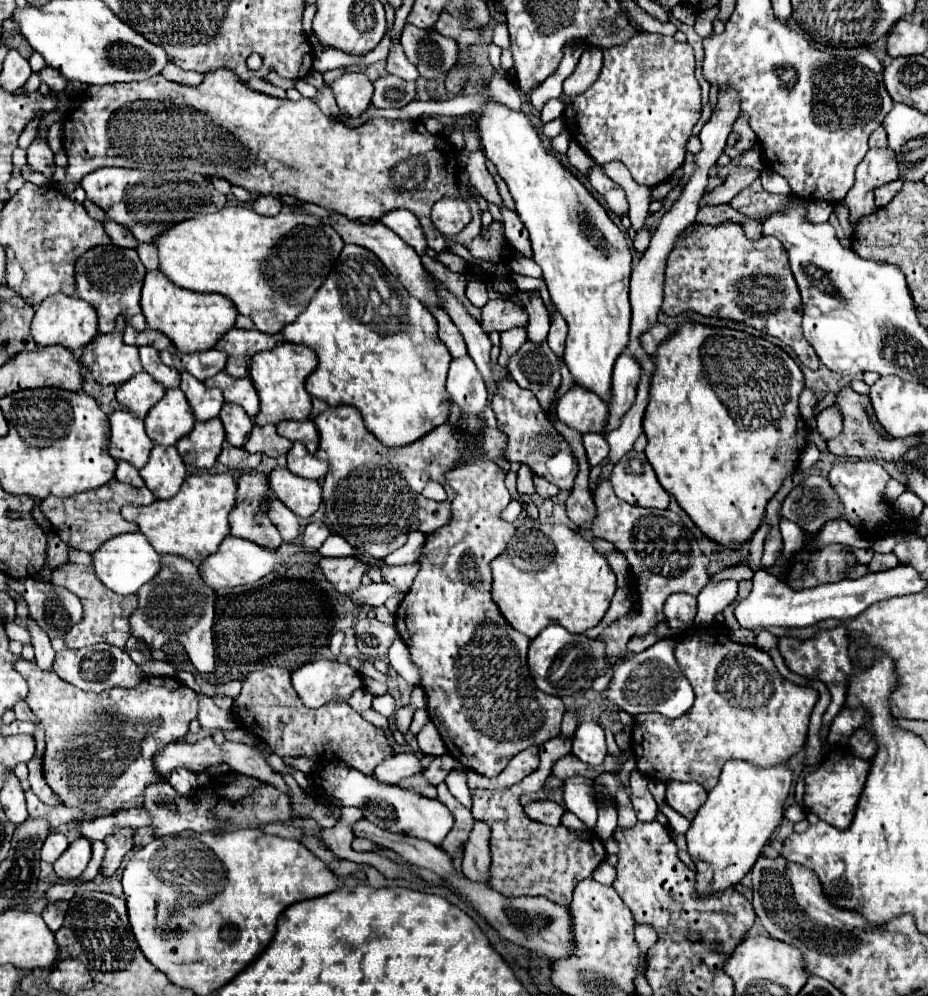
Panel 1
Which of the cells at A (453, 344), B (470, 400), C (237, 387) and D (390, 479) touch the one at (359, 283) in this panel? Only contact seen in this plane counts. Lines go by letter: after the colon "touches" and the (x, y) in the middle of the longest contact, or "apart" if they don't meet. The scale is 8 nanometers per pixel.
A: touches (437, 331)
B: touches (447, 391)
C: apart
D: touches (374, 435)

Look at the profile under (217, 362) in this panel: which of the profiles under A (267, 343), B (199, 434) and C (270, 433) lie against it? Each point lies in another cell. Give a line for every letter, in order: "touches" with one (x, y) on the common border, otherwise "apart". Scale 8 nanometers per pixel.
A: touches (226, 356)
B: apart
C: apart

